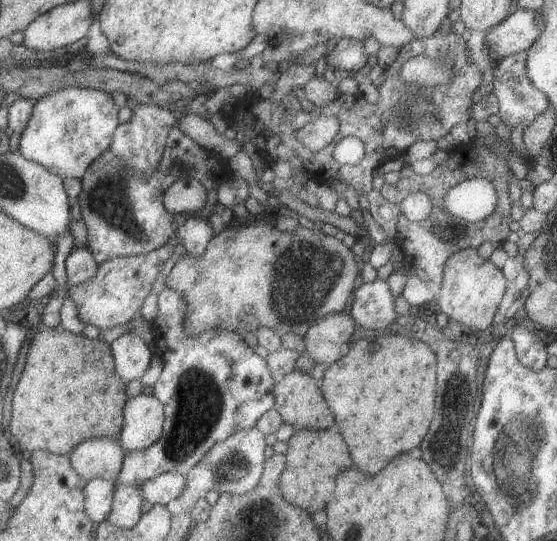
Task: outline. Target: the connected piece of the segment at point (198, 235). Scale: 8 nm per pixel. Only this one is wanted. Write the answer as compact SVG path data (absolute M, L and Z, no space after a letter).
M192 215L187 219L183 227L177 230L182 237L182 243L187 249L187 253L196 258L203 257L208 250L212 235L212 224L206 217Z

